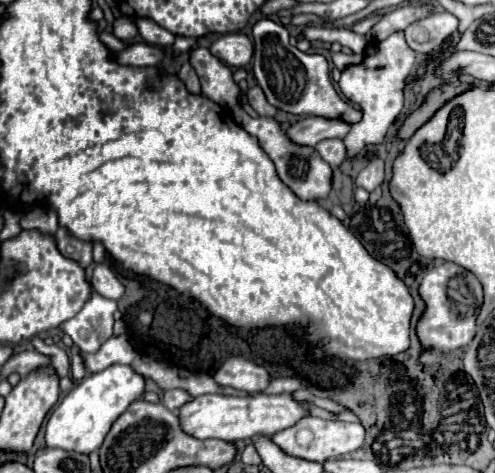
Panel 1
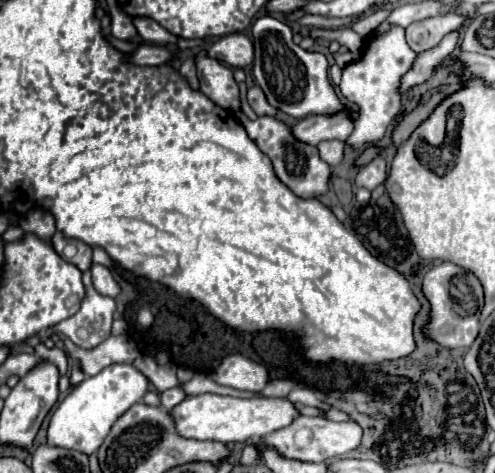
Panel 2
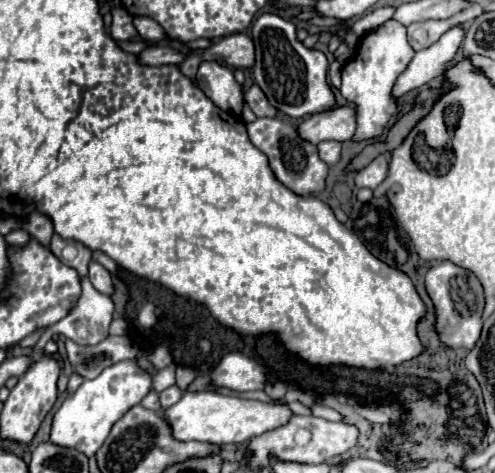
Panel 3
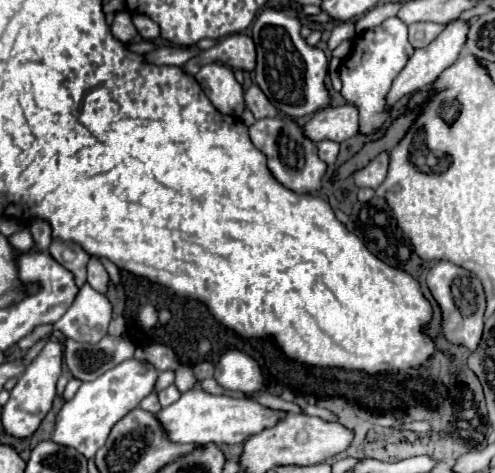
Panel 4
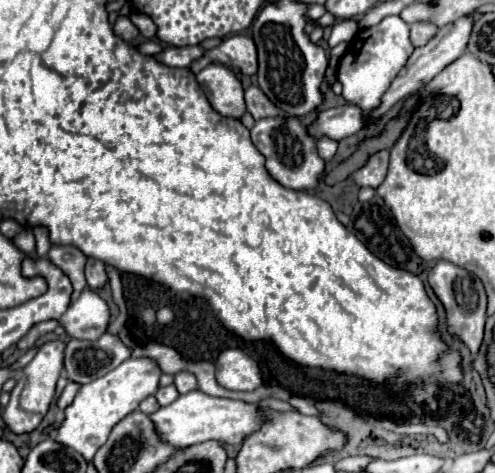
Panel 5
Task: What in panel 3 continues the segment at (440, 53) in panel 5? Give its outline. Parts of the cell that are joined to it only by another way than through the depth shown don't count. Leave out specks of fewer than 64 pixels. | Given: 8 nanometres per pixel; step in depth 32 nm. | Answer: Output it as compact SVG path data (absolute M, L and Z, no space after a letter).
M456 26L456 28L448 30L430 48L416 52L416 56L412 58L406 72L400 74L400 78L394 86L394 96L402 96L414 88L424 86L432 78L436 78L456 58L456 52L458 52L462 40L464 40L464 30L460 26Z

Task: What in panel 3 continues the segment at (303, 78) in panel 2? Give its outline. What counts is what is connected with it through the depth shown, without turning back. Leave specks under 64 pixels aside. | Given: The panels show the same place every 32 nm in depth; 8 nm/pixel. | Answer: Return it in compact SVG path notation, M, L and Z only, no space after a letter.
M272 12L258 16L252 24L252 40L256 46L256 62L252 68L254 80L276 110L292 118L302 118L336 108L336 98L328 84L326 56L318 50L304 48L302 42L296 40L296 26L290 20Z

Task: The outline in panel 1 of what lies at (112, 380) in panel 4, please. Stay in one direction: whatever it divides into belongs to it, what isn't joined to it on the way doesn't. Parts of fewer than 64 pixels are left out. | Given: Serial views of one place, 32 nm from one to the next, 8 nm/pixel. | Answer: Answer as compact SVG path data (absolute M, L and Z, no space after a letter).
M112 364L102 372L86 376L54 408L46 424L46 448L90 454L100 448L114 420L144 394L144 378L126 364Z

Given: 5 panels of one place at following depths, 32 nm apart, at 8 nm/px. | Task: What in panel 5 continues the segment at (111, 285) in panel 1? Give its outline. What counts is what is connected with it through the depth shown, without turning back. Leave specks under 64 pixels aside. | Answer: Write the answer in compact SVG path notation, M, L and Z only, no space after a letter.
M88 258L86 264L86 280L90 288L104 288L104 284L108 282L108 274L104 270L104 264L96 258Z

